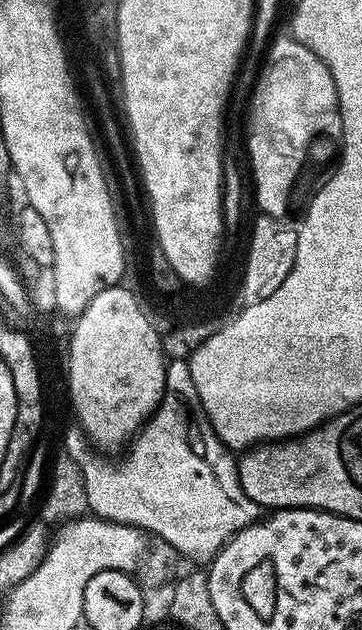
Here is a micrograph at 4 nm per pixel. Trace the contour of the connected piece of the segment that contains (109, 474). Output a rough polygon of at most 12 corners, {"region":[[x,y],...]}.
{"region":[[173,359],[119,459],[71,452],[91,515],[204,566],[261,519]]}

